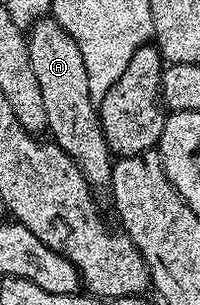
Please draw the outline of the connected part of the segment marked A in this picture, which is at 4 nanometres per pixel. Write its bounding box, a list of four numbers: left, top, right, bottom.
[28,18,115,190]

